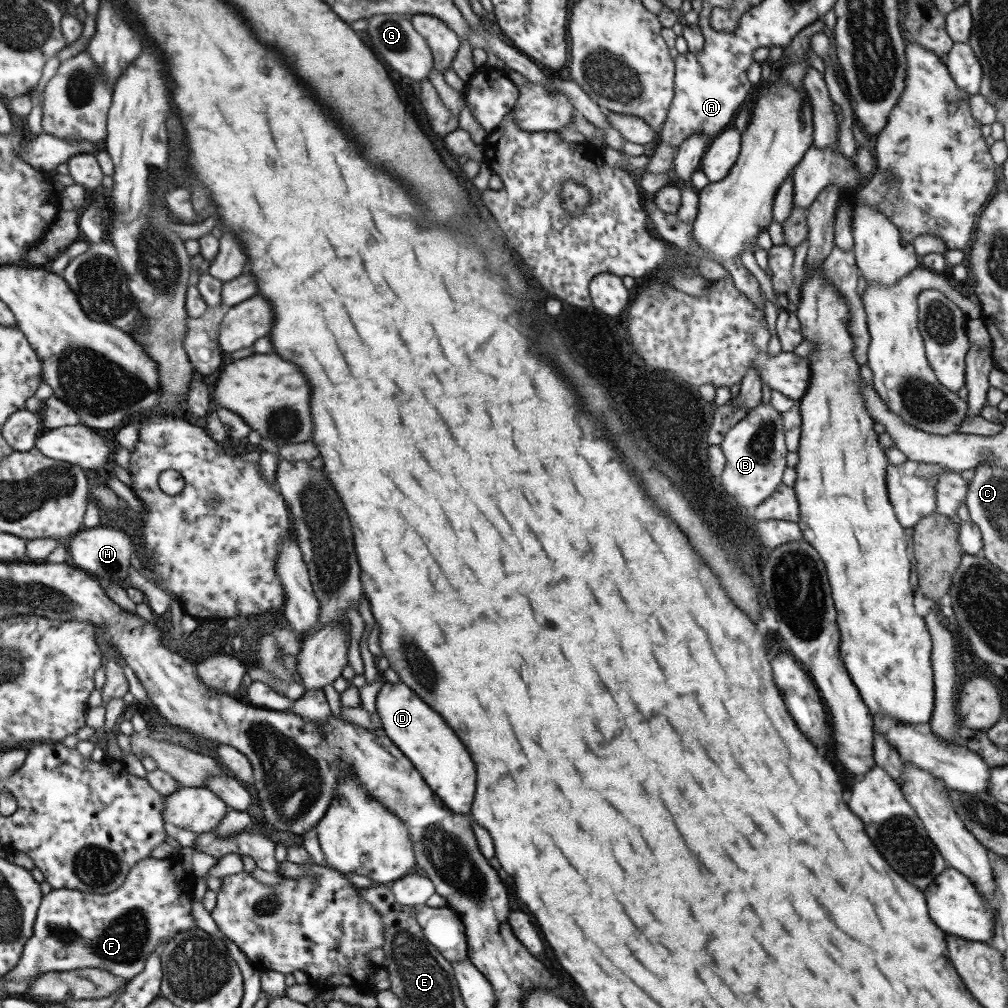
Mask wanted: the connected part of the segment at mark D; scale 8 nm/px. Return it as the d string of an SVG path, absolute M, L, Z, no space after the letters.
M400 681L396 684L382 682L376 694L375 708L382 726L381 733L409 759L435 796L451 812L469 815L475 792L475 766L463 744L441 720L441 716L423 704L423 700L419 700Z

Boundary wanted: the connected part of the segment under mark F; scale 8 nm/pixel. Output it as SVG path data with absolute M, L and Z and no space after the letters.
M175 854L174 856L169 856L163 859L155 859L150 856L146 859L141 859L141 861L135 863L135 865L129 868L123 882L113 892L109 892L107 894L84 893L71 889L51 889L47 894L42 895L41 897L36 916L34 918L31 937L25 941L17 964L3 976L4 984L2 988L4 994L21 995L25 991L25 988L29 988L31 980L35 980L35 976L39 976L39 974L42 974L43 972L67 972L81 968L98 968L128 981L143 970L147 956L151 956L151 954L155 951L155 948L159 947L159 944L163 944L163 942L166 943L171 936L173 936L173 934L177 934L177 932L191 930L191 928L195 927L195 923L193 923L193 918L191 917L191 899L195 880L197 880L195 873L183 869L181 859L179 859L178 854Z

